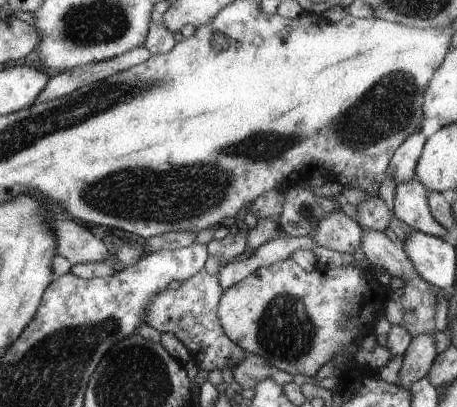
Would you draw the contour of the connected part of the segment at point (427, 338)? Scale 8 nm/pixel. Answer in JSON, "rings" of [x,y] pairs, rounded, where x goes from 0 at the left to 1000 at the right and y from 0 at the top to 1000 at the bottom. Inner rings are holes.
{"rings":[[[952,813],[945,818],[915,823],[904,828],[902,843],[891,855],[873,885],[875,904],[871,909],[869,946],[882,956],[897,953],[897,946],[921,929],[934,924],[950,882],[958,865],[950,830]]]}

